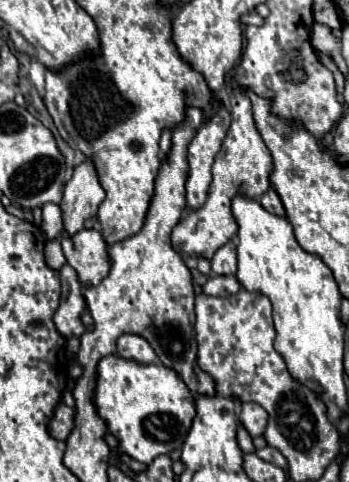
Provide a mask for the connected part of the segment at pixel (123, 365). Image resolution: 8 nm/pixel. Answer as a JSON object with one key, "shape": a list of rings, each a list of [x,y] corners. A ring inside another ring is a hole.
{"shape":[[[119,355],[103,357],[97,365],[95,405],[107,421],[109,431],[119,439],[123,453],[149,465],[155,457],[181,449],[189,425],[193,425],[193,405],[189,405],[189,389],[177,377],[175,369],[153,363],[137,363]]]}

